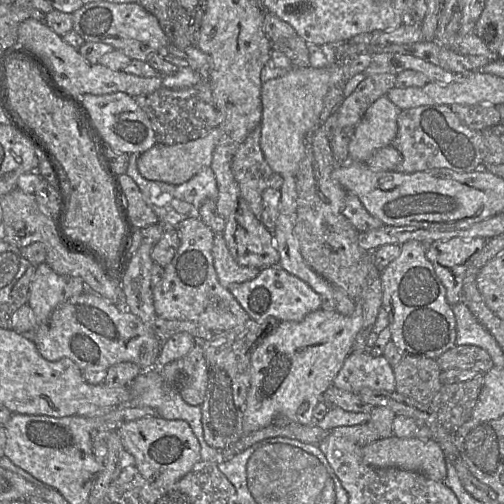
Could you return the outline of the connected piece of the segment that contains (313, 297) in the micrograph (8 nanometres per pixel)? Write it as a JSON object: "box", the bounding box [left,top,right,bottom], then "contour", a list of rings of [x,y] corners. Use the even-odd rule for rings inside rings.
{"box":[227,266,321,322],"contour":[[[280,266],[265,267],[254,279],[239,284],[231,283],[227,289],[250,319],[257,322],[263,322],[270,317],[277,319],[278,322],[300,322],[309,313],[321,309],[320,296],[306,282]]]}

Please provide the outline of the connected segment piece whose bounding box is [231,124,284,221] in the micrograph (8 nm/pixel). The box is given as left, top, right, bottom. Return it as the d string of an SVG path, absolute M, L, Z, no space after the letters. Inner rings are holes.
M261 124L258 125L247 138L239 145L231 163L233 176L238 183L240 192L250 210L261 221L262 193L266 188L280 190L283 184L283 177L272 171L266 162L260 148Z

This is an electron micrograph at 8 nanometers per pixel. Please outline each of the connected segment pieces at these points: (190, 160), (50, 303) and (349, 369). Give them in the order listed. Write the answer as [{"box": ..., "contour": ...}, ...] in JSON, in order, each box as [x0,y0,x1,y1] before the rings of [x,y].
[{"box":[137,127,222,185],"contour":[[[220,127],[212,129],[205,136],[186,143],[173,145],[156,143],[152,148],[140,154],[137,168],[142,177],[151,181],[172,185],[183,184],[206,167],[210,167],[213,152],[222,137]]]},{"box":[28,262,85,324],"contour":[[[45,262],[36,266],[28,295],[36,324],[45,324],[58,305],[82,294],[85,286],[80,277],[57,274]]]},{"box":[333,349,395,394],"contour":[[[368,349],[351,352],[334,378],[333,385],[355,394],[363,388],[395,391],[393,369],[384,355],[374,357]]]}]

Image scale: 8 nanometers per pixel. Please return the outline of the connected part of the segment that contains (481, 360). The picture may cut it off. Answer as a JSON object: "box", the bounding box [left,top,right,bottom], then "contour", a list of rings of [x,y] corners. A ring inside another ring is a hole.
{"box":[437,345,494,373],"contour":[[[473,345],[454,346],[437,359],[441,371],[450,369],[475,370],[486,373],[494,363],[489,353]]]}

